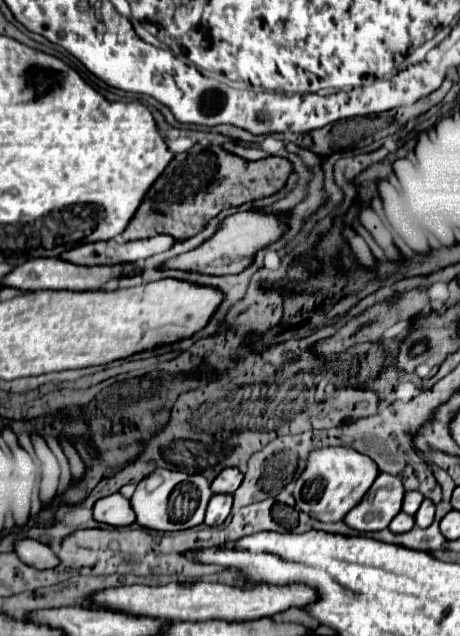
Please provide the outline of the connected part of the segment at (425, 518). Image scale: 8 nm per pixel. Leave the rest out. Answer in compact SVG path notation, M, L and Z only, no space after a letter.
M428 498L422 502L422 506L418 508L418 512L414 514L414 520L416 520L416 526L418 528L428 528L432 522L434 522L434 502L430 502Z

